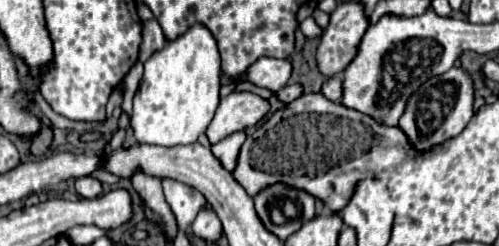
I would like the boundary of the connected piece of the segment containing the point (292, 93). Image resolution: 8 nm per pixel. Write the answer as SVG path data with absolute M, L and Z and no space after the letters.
M286 85L284 89L280 89L278 93L276 93L276 97L282 101L282 103L292 103L294 99L298 99L302 95L302 87L300 85Z

